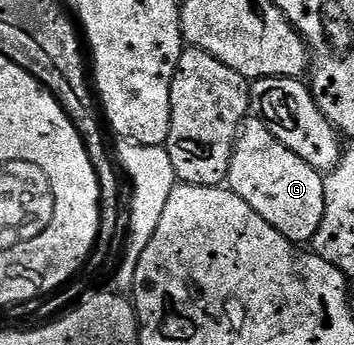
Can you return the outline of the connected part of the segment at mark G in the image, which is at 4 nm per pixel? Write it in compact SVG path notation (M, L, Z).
M247 120L238 134L234 158L230 164L229 188L248 207L252 207L272 227L280 230L289 241L313 242L326 214L326 183L323 174L313 169L274 134L265 120Z

